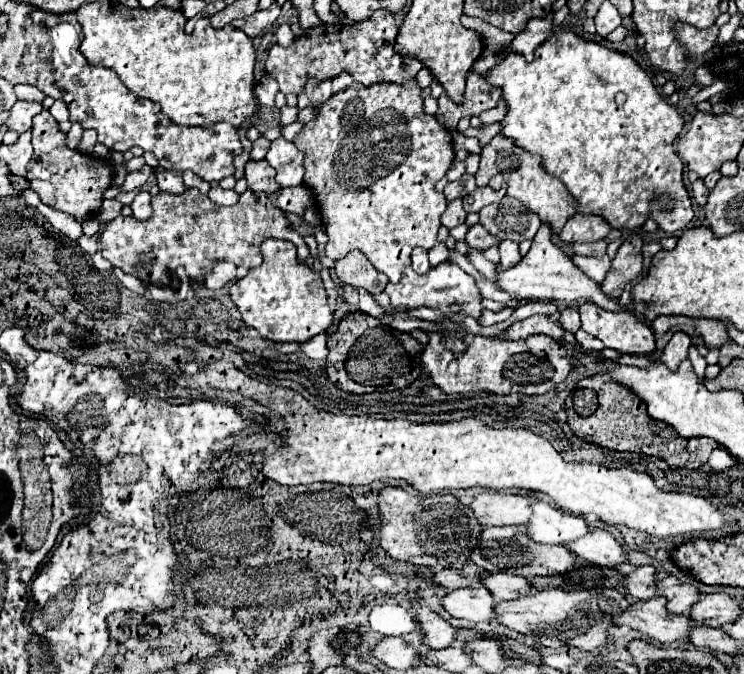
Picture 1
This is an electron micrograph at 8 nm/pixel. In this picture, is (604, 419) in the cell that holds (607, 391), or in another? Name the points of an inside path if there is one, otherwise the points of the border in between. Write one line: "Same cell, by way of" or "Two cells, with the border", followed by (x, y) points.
Same cell, by way of (606, 405)

